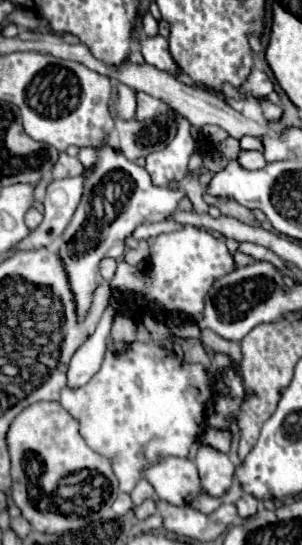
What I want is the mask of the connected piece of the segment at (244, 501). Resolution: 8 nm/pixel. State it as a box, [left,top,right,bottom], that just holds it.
[236,493,258,519]

